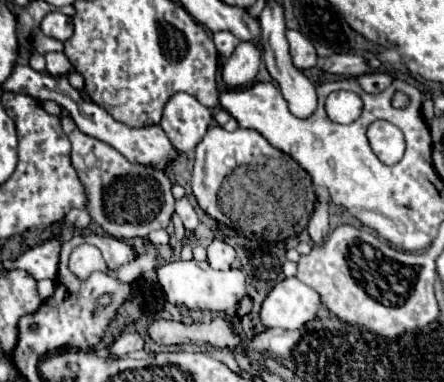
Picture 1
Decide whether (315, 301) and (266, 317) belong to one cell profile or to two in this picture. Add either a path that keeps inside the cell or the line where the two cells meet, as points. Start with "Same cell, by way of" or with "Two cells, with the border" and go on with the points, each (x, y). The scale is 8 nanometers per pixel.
Same cell, by way of (289, 309)

